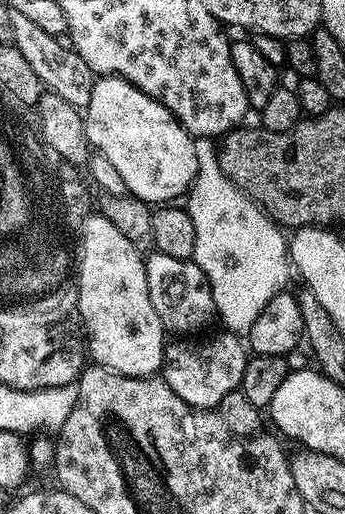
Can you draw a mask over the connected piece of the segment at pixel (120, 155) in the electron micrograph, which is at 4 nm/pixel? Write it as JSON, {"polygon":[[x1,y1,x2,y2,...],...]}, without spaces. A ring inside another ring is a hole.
{"polygon":[[100,76,97,77,94,88,90,92,90,104,83,107,82,113,84,116,84,135,88,138,89,147,93,151,104,154,106,160,110,160,110,164,114,164,114,168,118,168,118,172,122,175,122,180,124,181,124,189,127,193,132,194,135,198,141,198,143,202,149,204,172,204,177,200,183,199,188,191,192,189,192,181,198,172,198,156,194,156,194,139,191,134,188,134,182,128,179,120,165,106,158,104,158,100,154,100,150,96,146,96,146,92,134,88,134,84,130,84,125,78]]}

